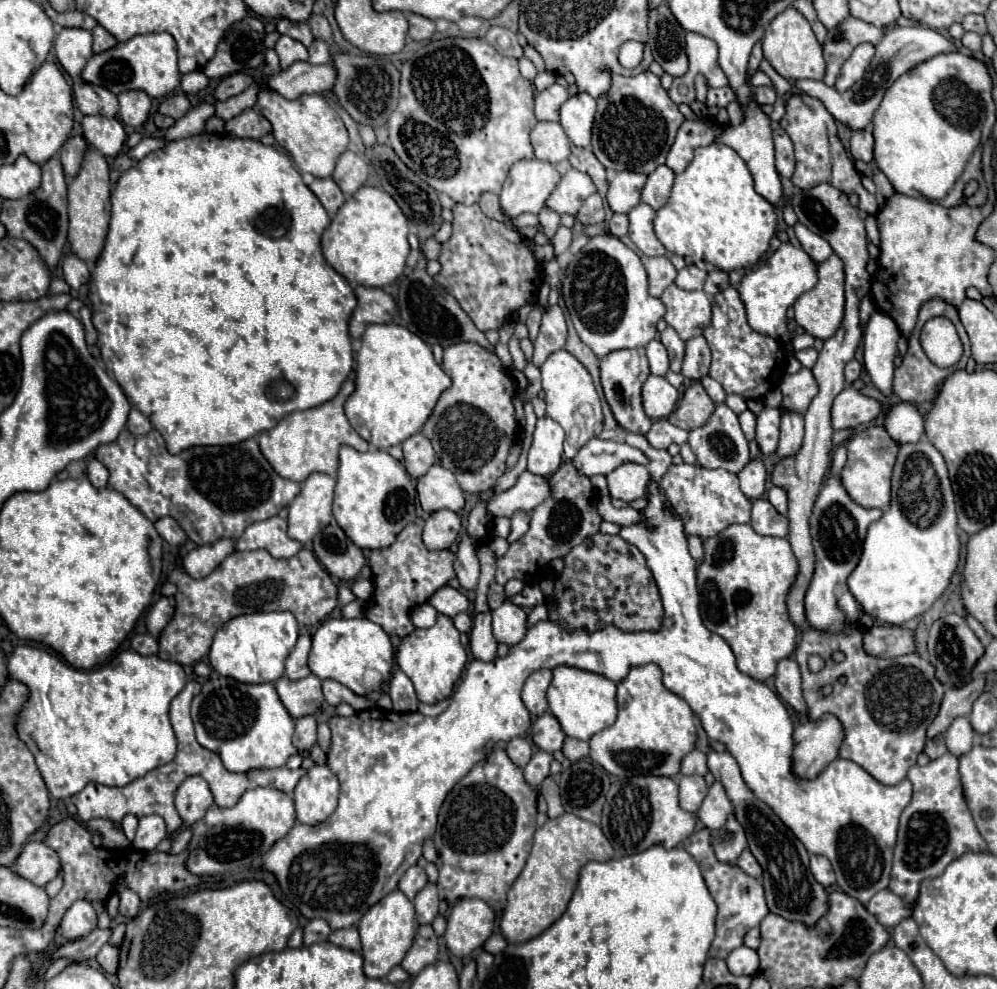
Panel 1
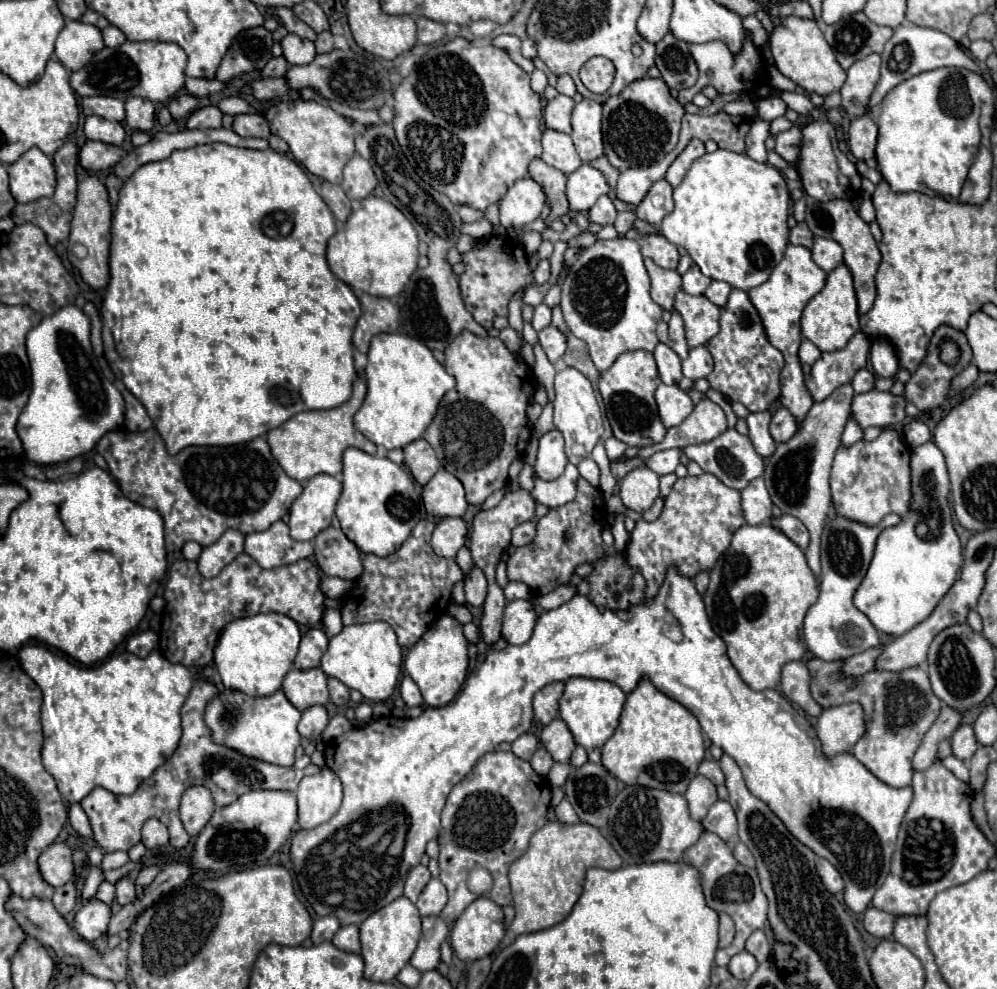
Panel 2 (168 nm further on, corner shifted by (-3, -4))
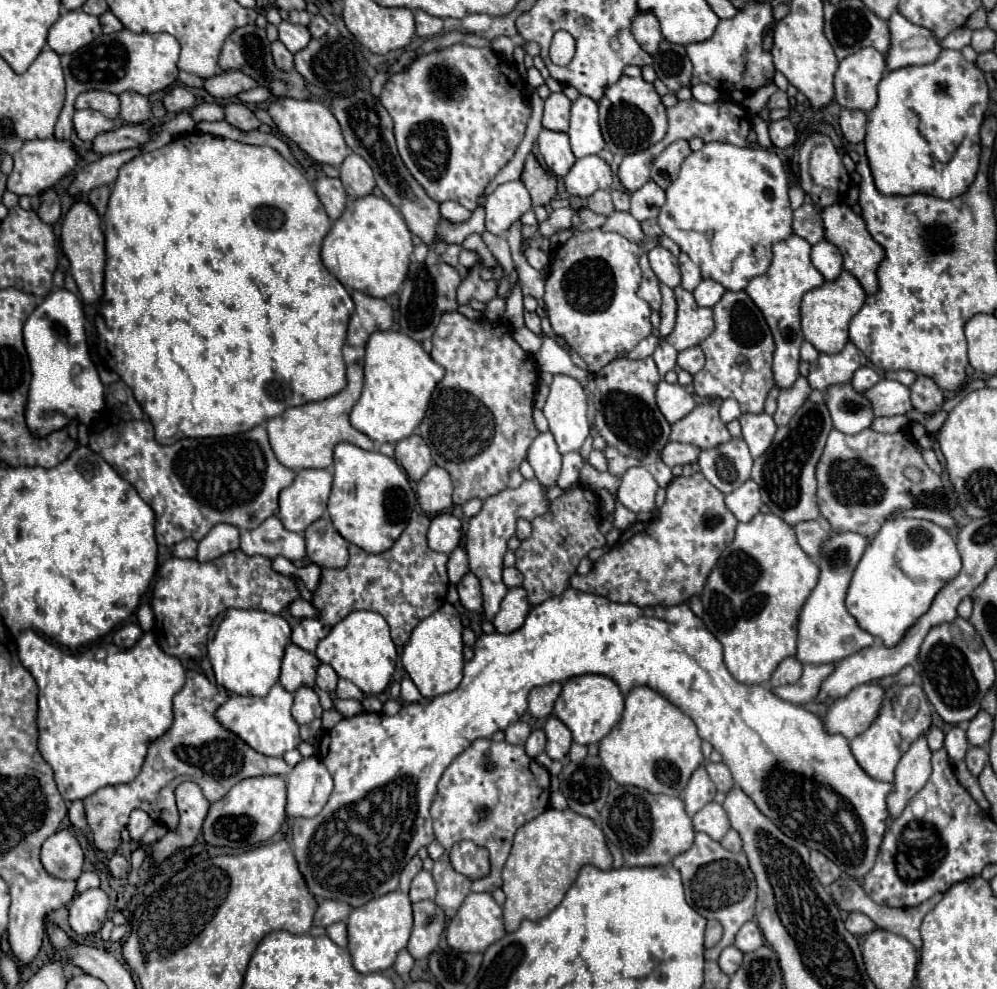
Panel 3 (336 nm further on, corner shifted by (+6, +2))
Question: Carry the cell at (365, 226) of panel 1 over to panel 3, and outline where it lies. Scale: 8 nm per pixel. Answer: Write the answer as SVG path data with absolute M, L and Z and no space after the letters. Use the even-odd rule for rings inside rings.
M377 195L355 199L345 213L333 223L323 239L321 259L327 271L349 289L363 291L371 297L389 297L399 291L411 263L413 241L401 213Z

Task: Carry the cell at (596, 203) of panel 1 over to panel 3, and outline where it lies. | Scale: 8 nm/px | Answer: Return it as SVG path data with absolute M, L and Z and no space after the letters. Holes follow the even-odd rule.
M595 191L589 199L587 199L587 207L595 213L601 213L601 215L611 215L615 209L613 209L613 203L611 203L611 195L609 191Z

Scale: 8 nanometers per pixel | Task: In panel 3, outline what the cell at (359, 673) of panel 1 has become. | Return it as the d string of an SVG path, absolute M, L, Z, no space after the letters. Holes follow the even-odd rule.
M375 611L349 613L325 639L319 641L315 655L321 663L331 665L341 679L353 681L365 695L381 693L389 685L397 663L397 649L389 637L389 625Z

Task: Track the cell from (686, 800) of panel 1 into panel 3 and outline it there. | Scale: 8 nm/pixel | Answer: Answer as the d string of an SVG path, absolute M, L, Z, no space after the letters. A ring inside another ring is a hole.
M699 767L691 775L691 779L685 787L685 799L683 801L685 801L687 815L693 817L705 803L713 801L713 795L715 795L715 785L711 783L707 771L703 771L703 767Z

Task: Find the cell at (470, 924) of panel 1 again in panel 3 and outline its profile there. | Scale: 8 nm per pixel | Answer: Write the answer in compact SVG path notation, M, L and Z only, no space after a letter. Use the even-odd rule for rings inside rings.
M471 893L447 923L445 935L455 951L483 953L505 935L503 911L489 893Z

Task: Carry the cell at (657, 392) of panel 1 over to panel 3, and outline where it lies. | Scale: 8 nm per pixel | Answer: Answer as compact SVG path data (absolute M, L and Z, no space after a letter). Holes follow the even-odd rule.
M665 379L659 381L659 385L657 385L655 401L669 423L683 419L695 407L693 395L683 385L667 383Z

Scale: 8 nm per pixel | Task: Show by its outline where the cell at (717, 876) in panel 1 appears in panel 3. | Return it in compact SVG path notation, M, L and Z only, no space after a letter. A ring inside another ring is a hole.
M695 833L695 841L691 849L679 853L673 859L673 867L679 869L683 877L687 903L693 905L693 909L705 919L717 919L725 929L723 939L713 949L705 951L705 959L715 961L725 947L733 945L741 925L753 919L757 887L755 887L755 877L747 865L747 857L745 853L727 851L725 847L721 847L721 843L713 841L707 833Z

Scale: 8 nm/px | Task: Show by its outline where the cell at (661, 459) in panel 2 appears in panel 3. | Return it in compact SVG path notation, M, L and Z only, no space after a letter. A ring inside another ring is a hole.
M667 443L665 449L661 451L661 461L669 467L687 465L687 463L695 463L697 455L699 455L699 447L691 447L685 443Z

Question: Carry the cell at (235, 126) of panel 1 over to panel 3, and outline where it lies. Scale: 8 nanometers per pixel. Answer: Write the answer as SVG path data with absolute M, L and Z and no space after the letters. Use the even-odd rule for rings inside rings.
M229 103L225 105L225 121L231 123L233 127L241 129L241 131L253 131L259 129L259 121L253 115L253 111L243 105L243 103Z

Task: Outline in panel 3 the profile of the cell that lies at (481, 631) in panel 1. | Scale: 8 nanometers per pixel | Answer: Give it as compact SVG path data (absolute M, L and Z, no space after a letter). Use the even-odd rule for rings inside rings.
M525 479L517 489L503 489L497 495L483 501L481 511L469 519L469 529L465 533L465 551L469 555L471 573L477 575L483 587L483 617L491 621L499 611L499 603L507 593L507 587L501 581L503 571L503 555L507 553L507 541L515 535L515 521L527 519L533 521L535 517L547 511L549 501L545 499L541 485L537 479Z

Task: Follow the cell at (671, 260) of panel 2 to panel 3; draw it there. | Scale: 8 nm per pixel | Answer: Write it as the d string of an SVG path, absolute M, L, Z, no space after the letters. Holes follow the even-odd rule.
M661 245L653 247L649 251L649 263L661 283L665 283L667 287L679 285L679 281L681 281L679 265L675 265L675 257L665 247L661 247Z

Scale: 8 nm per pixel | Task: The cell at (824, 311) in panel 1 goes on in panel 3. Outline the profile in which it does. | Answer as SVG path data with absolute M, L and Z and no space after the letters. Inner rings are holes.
M841 271L837 279L825 281L823 285L807 291L801 301L801 329L805 341L809 341L821 353L829 353L829 355L839 353L849 341L849 333L847 333L849 321L861 309L863 303L865 303L865 291L859 285L859 281L847 271Z

